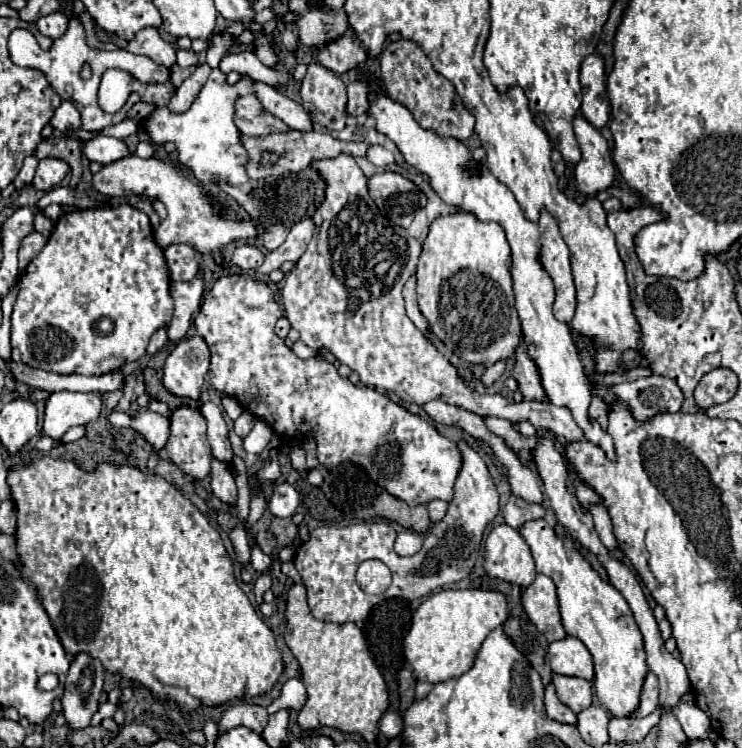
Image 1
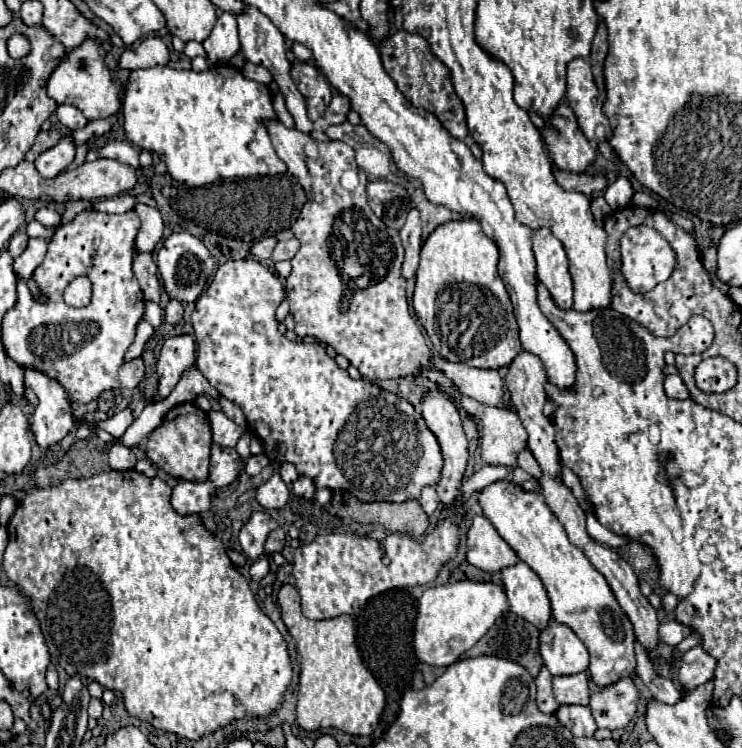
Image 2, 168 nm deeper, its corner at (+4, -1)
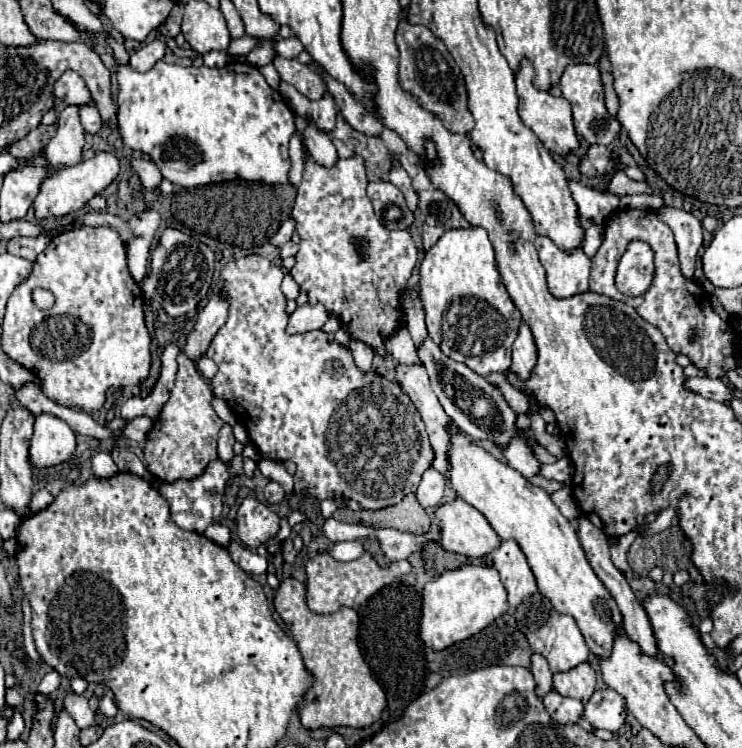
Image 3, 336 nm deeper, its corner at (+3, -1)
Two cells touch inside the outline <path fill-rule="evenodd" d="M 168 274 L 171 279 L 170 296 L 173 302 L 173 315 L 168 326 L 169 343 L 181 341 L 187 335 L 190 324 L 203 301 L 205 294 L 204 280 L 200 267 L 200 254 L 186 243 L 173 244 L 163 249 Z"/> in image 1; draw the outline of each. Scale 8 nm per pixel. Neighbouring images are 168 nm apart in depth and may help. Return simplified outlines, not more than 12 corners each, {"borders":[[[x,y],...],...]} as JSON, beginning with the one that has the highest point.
{"borders":[[[186,243],[163,249],[171,282],[202,274],[200,254]],[[202,274],[171,283],[170,344],[185,338],[204,294]]]}

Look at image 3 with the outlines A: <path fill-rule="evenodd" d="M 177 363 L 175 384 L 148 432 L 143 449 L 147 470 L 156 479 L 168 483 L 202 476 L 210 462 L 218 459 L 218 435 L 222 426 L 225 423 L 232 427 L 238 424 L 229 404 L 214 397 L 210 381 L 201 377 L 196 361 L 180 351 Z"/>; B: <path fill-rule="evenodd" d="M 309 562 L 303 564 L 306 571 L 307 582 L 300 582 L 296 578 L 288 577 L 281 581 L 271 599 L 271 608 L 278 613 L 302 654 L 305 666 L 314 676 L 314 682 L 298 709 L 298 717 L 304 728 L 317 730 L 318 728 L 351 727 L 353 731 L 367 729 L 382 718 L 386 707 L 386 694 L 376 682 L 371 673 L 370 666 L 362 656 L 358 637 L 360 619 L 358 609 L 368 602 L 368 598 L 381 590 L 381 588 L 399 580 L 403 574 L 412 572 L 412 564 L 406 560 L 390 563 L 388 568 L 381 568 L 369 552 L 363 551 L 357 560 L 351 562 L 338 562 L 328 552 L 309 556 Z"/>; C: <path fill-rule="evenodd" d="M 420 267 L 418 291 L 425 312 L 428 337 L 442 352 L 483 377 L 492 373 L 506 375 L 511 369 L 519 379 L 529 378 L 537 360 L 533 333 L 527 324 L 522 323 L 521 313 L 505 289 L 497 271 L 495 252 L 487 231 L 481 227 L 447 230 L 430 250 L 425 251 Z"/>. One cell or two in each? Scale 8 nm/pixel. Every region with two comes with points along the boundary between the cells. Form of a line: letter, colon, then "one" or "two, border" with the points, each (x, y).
A: two, border (213, 396), (210, 404), (225, 422)
B: two, border (306, 583), (305, 599), (307, 606), (312, 611), (325, 614), (345, 606), (357, 609)
C: two, border (522, 323), (518, 327), (516, 336), (512, 341), (510, 368)

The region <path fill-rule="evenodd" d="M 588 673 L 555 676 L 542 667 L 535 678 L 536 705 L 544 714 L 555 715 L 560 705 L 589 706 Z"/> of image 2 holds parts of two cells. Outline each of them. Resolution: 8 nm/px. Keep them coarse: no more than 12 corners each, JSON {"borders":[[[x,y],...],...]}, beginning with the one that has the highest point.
{"borders":[[[542,667],[535,678],[536,705],[555,715],[560,704],[554,698],[553,676]],[[588,673],[555,676],[560,705],[589,706]]]}

